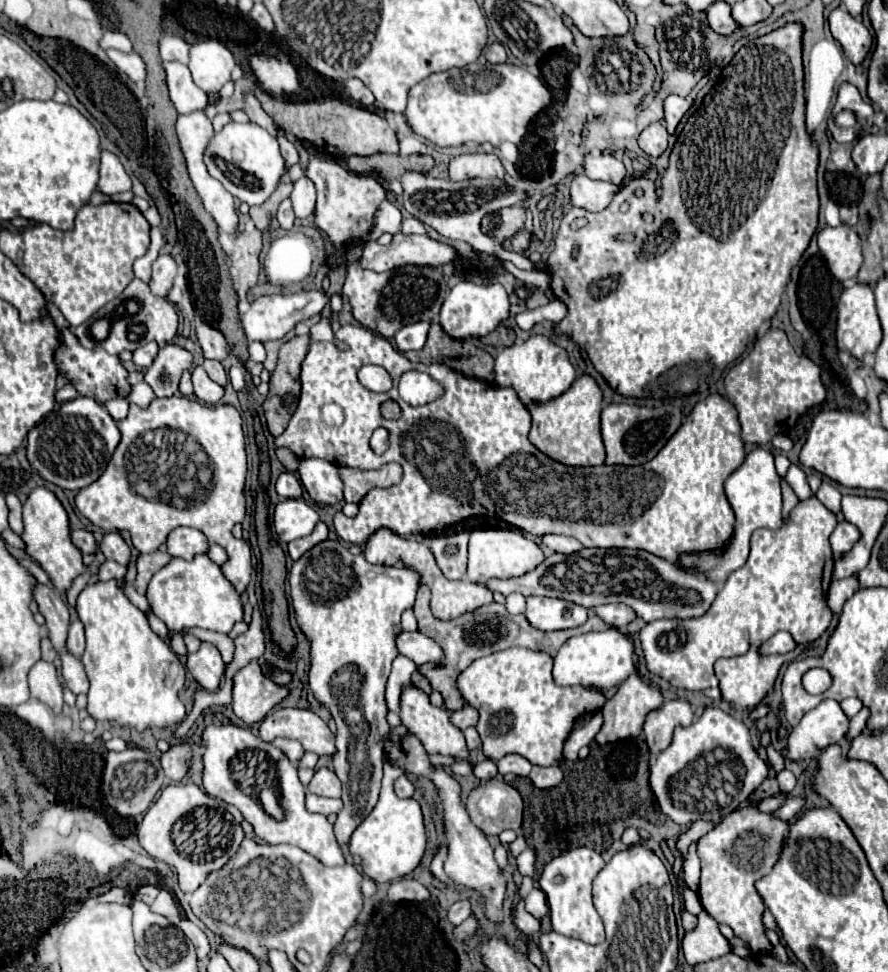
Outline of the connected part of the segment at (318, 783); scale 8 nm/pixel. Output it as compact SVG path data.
M319 768L307 788L313 794L319 796L329 796L329 798L341 798L341 782L337 778L337 774L329 768Z

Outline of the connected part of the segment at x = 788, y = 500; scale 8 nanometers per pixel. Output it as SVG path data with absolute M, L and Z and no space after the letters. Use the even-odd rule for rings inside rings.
M783 478L783 482L781 482L781 492L783 492L783 516L789 516L789 512L797 506L799 500L797 500L793 488L787 484L785 478Z

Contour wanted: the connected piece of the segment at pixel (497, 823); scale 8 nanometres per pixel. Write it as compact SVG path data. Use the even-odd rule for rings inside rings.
M491 778L471 790L465 808L471 822L485 834L501 834L507 828L519 830L523 822L523 800L503 778Z

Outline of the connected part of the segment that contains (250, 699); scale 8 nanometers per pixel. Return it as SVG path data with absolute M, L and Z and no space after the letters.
M251 660L233 676L233 710L245 724L255 724L289 694L261 672L259 662Z

